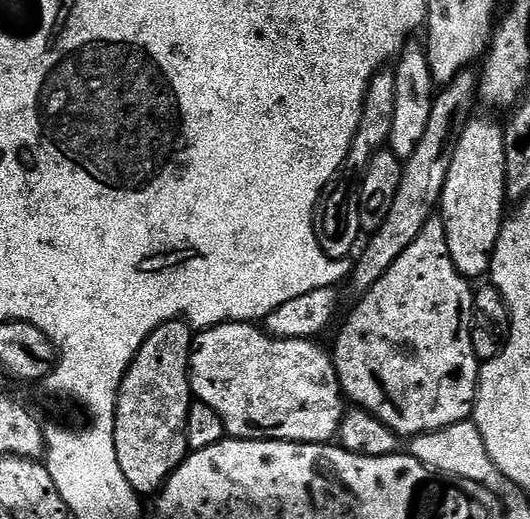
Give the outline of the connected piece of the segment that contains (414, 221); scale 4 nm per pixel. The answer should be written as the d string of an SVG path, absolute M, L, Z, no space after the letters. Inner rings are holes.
M466 68L455 75L450 82L445 83L435 93L432 112L428 116L428 126L424 128L424 136L420 136L420 144L416 144L416 152L412 152L410 158L405 159L400 176L400 188L396 188L396 200L392 200L392 208L388 208L388 216L384 216L384 224L376 233L365 239L366 247L357 255L358 263L352 266L352 278L354 274L354 286L358 292L371 290L396 264L396 260L420 236L420 228L432 217L435 217L439 209L444 184L448 180L448 168L452 164L454 146L462 134L462 129L471 121L475 113L476 91L479 79Z

